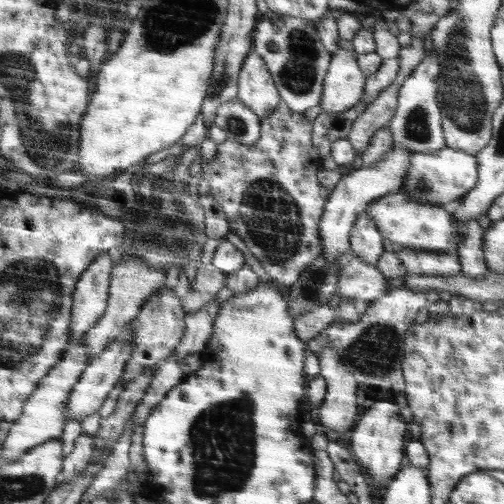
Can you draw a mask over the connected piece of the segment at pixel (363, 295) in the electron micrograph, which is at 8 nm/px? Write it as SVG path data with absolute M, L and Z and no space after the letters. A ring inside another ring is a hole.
M349 257L344 260L337 278L338 295L343 298L354 298L363 301L375 301L383 297L388 290L388 281L392 278L387 278L375 267L374 264L366 264L364 261Z

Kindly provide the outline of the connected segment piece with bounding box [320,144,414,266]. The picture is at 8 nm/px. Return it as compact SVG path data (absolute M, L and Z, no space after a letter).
M392 144L392 151L384 155L372 167L356 165L344 174L336 188L332 190L329 202L326 203L326 210L322 215L320 222L320 235L323 242L324 258L328 266L334 266L339 262L339 258L350 248L350 235L357 215L367 208L367 204L381 196L398 193L401 190L402 183L406 180L406 171L410 168L411 154L414 153L408 147L400 147Z

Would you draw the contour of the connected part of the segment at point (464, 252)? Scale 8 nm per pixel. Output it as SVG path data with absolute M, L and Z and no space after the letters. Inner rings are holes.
M471 220L467 228L466 242L460 244L460 248L456 250L460 259L461 274L468 278L481 279L490 274L482 250L482 232L481 224Z

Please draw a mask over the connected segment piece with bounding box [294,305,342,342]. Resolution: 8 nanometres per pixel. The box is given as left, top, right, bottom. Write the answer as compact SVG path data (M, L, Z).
M318 305L313 311L298 315L298 318L294 320L294 328L302 340L309 342L339 319L342 320L338 307L330 308L329 305Z

